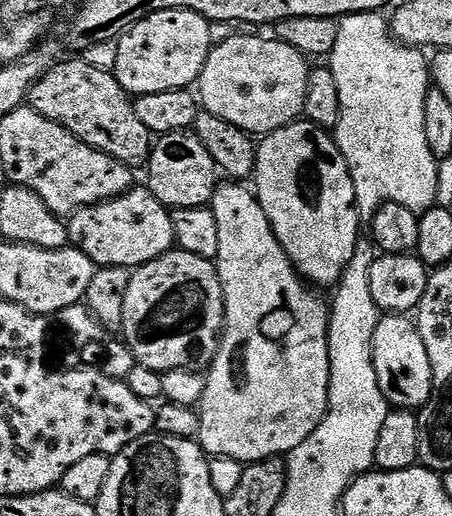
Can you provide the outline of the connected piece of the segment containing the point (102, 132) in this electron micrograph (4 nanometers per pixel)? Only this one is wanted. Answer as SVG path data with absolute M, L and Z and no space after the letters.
M74 56L71 62L55 61L54 67L34 82L28 105L31 110L40 112L40 116L72 132L72 136L84 144L120 160L125 166L141 167L150 157L152 135L136 117L134 98L111 71L93 67L81 57Z

